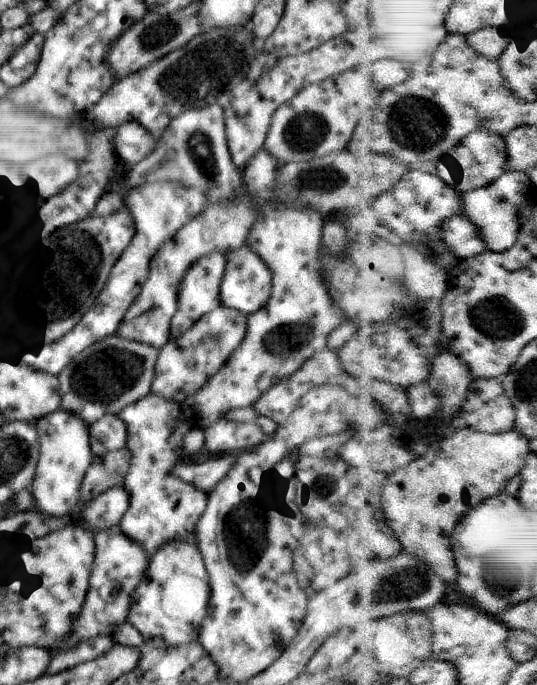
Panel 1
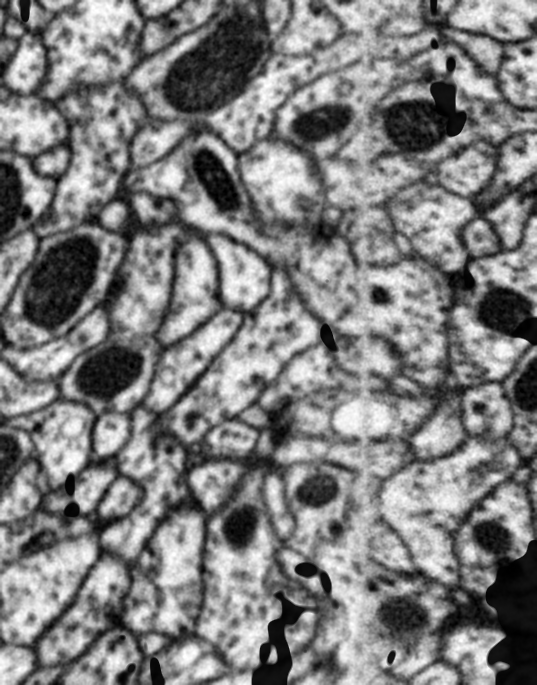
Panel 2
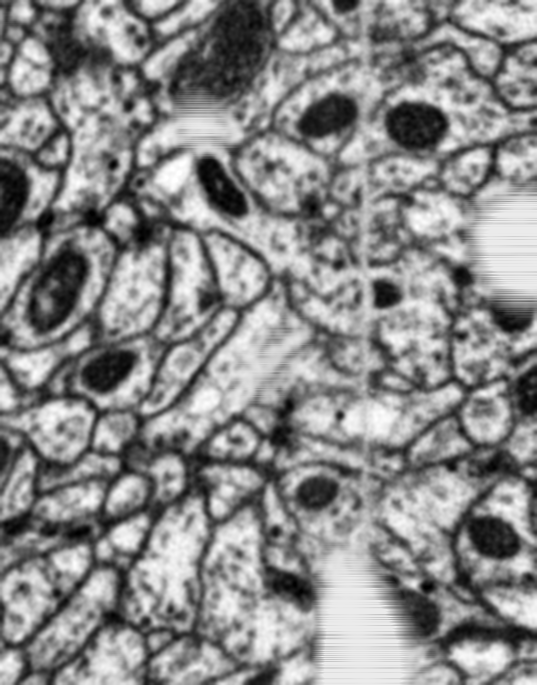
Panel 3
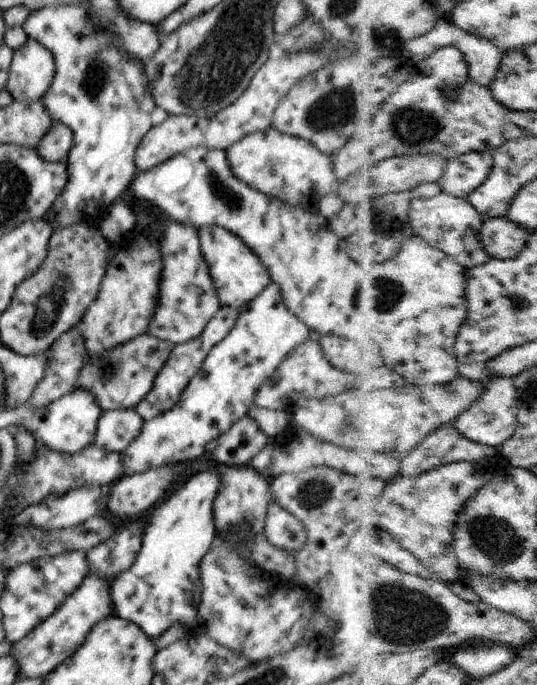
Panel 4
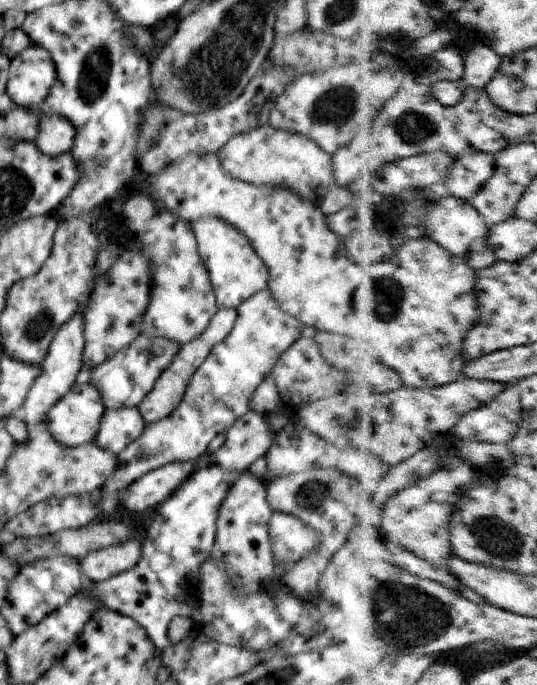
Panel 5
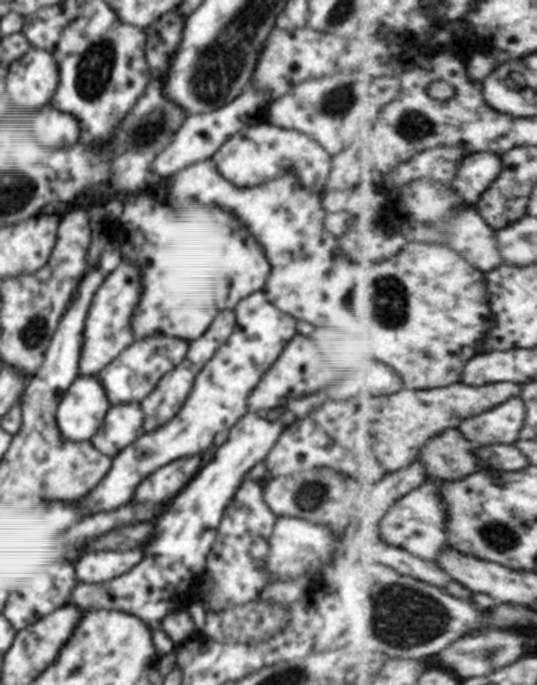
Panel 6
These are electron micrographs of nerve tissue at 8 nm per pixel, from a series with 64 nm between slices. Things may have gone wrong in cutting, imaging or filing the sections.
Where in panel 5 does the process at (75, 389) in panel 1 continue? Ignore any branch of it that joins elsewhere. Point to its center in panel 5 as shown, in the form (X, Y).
(125, 380)

